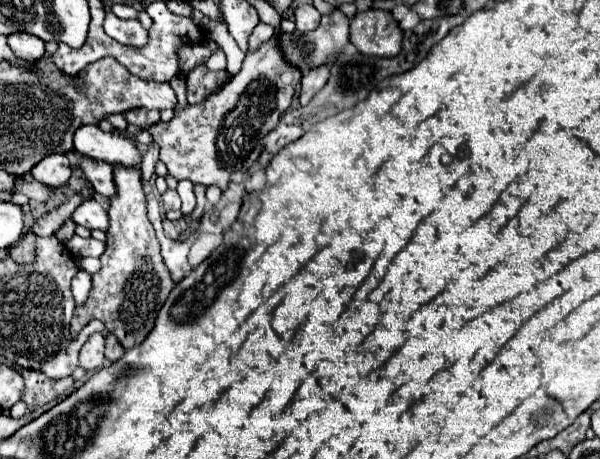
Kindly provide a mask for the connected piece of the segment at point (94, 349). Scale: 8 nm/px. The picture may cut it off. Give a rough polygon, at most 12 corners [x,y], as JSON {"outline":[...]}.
{"outline":[[92,334],[80,350],[80,366],[104,364],[104,336]]}

